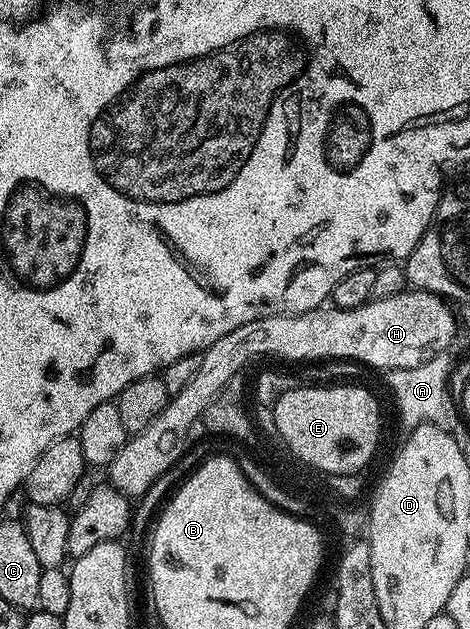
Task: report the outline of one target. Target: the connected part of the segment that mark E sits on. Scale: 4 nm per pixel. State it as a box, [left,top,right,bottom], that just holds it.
[273,385,379,475]

